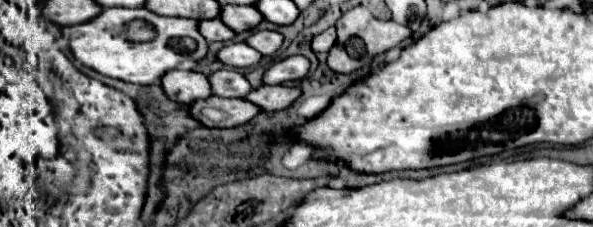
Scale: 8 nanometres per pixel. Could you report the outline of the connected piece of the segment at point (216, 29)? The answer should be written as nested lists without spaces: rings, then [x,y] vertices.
[[[220,18],[200,20],[200,22],[198,22],[198,30],[200,30],[202,36],[206,36],[206,40],[210,40],[210,42],[216,42],[218,38],[226,38],[226,40],[218,40],[218,42],[228,42],[228,40],[232,40],[232,38],[236,36],[226,24],[222,24]]]

